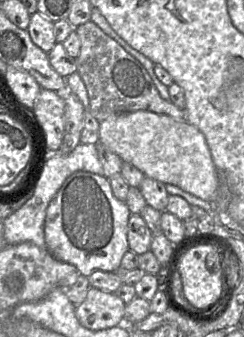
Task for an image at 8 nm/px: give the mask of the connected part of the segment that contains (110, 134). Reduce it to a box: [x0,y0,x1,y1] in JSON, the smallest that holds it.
[99,111,219,201]

